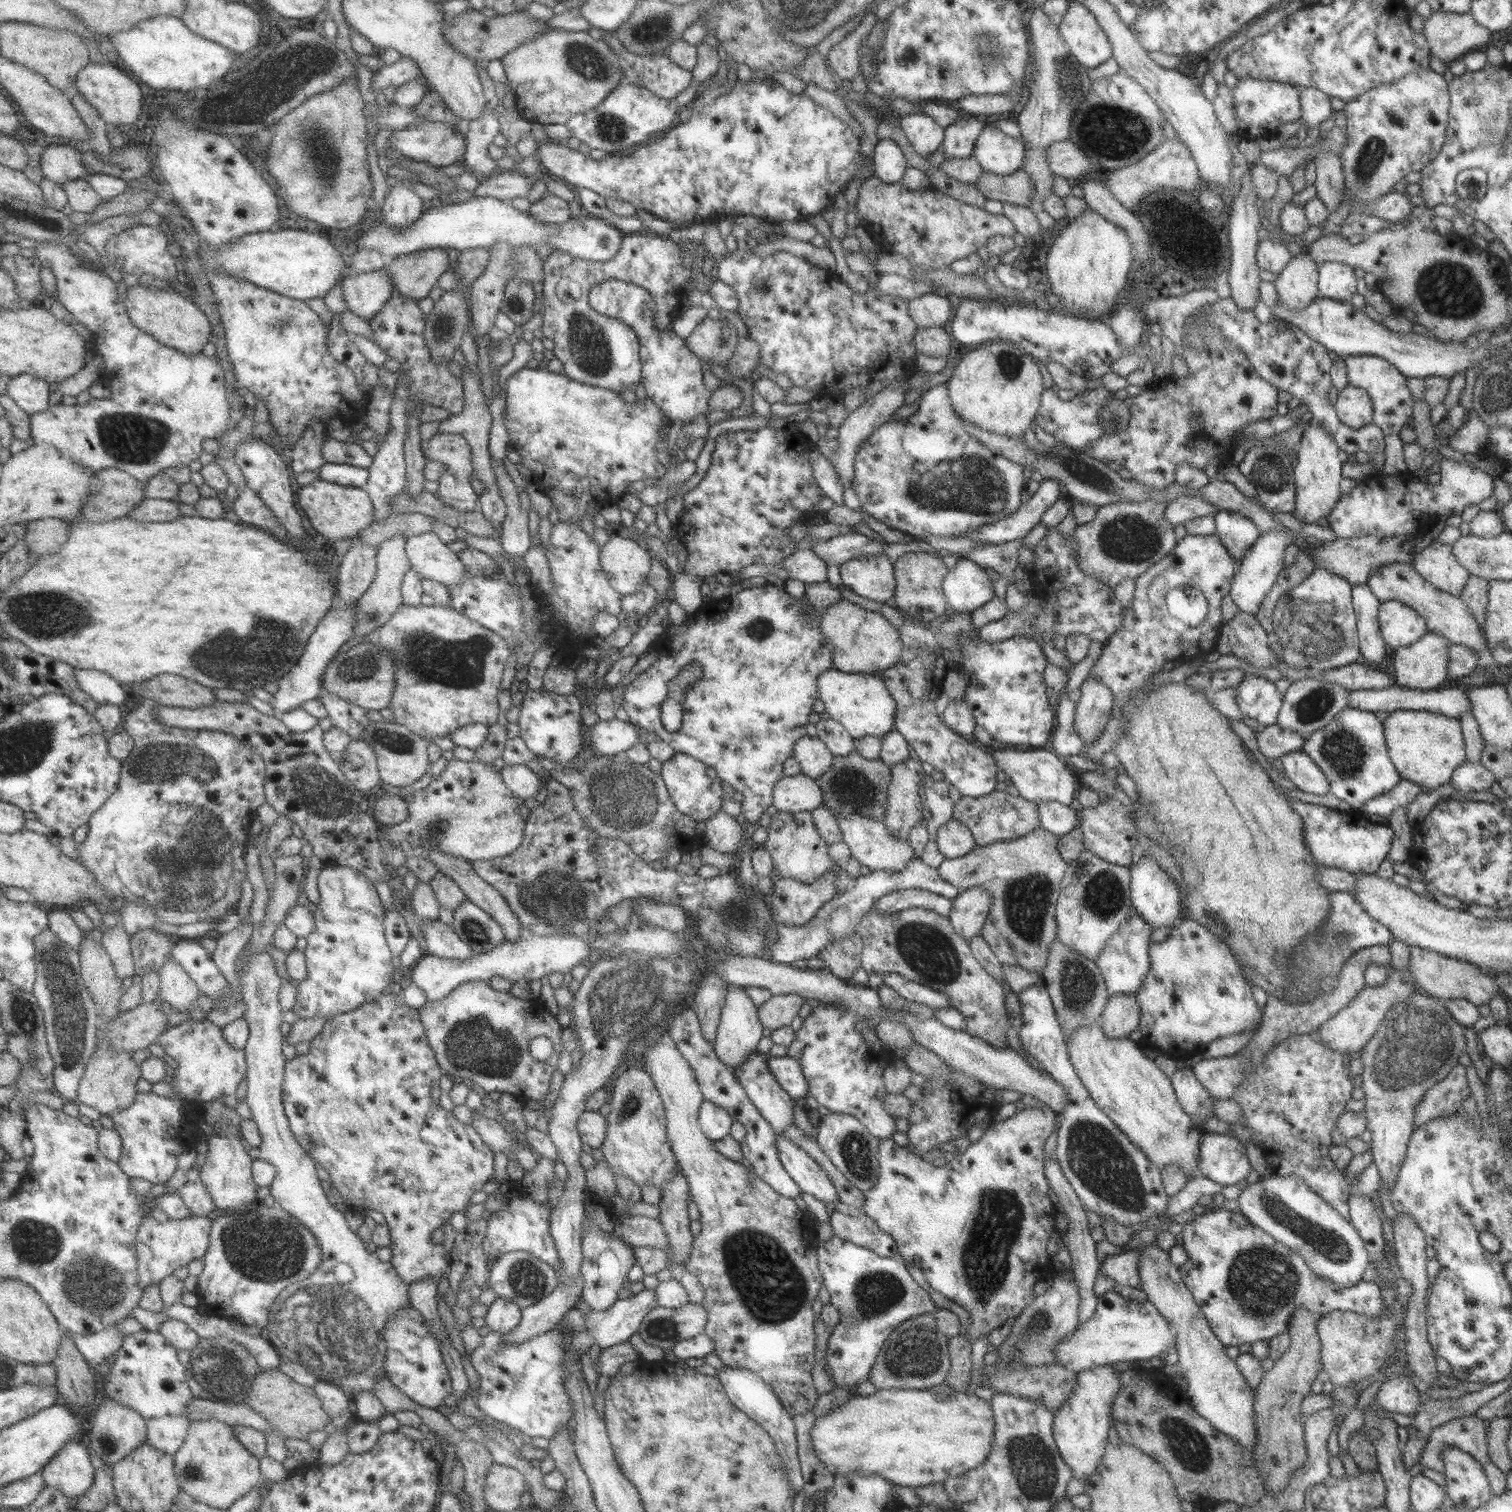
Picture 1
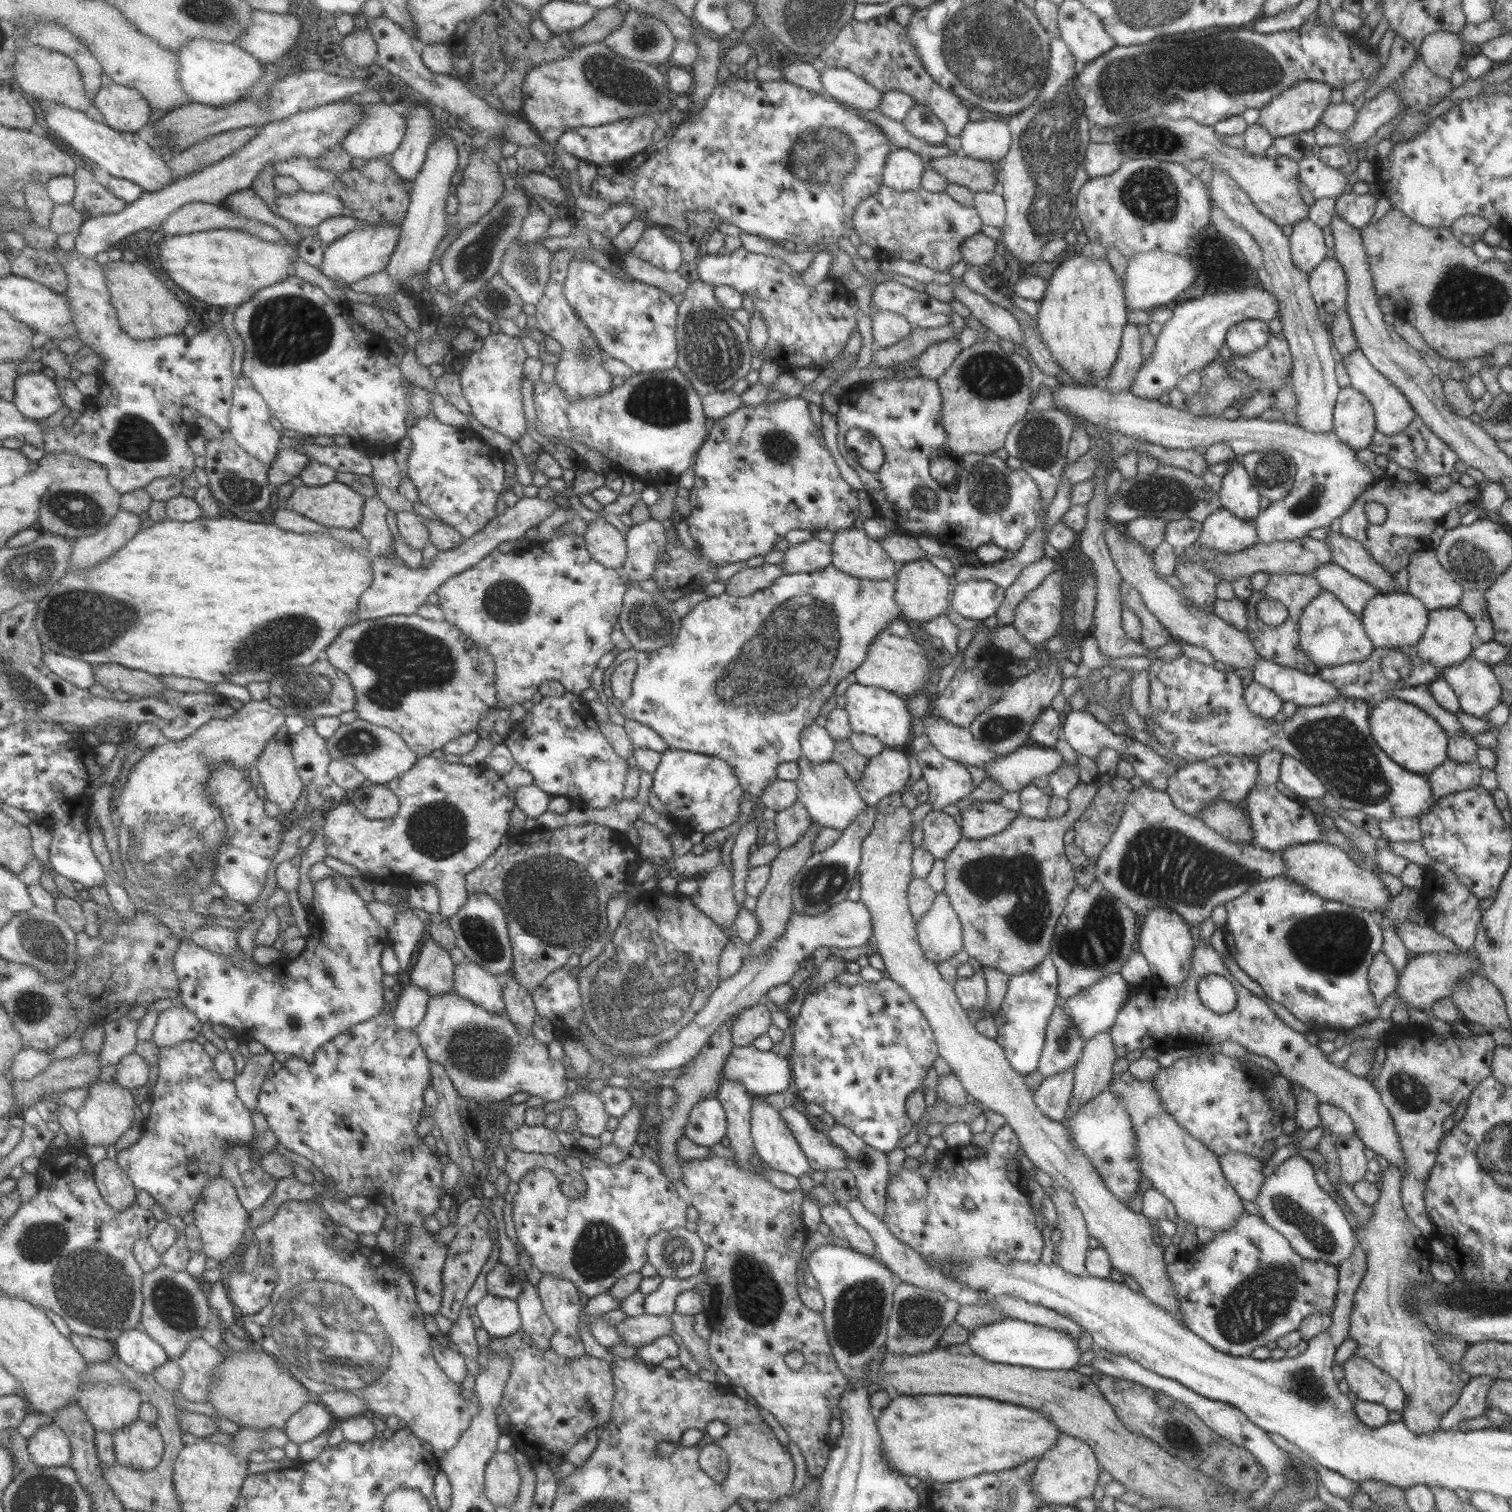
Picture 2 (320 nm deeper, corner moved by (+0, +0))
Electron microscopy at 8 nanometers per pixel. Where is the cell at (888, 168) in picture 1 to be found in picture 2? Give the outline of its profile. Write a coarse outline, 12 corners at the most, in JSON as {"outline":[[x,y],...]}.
{"outline":[[906,148],[886,156],[882,185],[920,187],[925,161]]}

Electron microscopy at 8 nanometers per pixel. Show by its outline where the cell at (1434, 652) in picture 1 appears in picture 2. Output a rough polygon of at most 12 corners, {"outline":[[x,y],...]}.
{"outline":[[1458,605],[1428,611],[1415,648],[1441,671],[1471,656],[1475,625]]}

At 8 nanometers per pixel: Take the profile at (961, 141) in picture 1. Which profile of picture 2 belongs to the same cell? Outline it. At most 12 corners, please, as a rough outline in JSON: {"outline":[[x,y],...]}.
{"outline":[[848,20],[817,58],[897,90],[959,136],[968,109],[933,82],[906,28]]}

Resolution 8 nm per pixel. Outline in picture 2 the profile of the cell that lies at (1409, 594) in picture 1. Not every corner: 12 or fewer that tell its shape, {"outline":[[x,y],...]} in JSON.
{"outline":[[1327,529],[1324,543],[1332,564],[1394,592],[1391,574],[1375,563],[1360,542]]}

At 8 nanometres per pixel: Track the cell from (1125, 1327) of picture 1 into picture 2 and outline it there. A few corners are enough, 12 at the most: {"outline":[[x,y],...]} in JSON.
{"outline":[[1005,1318],[968,1331],[983,1360],[1073,1370],[1064,1332]]}

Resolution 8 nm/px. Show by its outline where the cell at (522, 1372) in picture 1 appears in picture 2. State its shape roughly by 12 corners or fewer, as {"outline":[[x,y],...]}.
{"outline":[[701,1271],[689,1278],[661,1278],[644,1295],[643,1314],[671,1315],[677,1295],[705,1283]]}

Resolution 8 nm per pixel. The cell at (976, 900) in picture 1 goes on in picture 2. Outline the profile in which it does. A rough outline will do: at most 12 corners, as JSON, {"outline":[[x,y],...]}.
{"outline":[[943,892],[915,922],[922,955],[936,965],[962,949]]}

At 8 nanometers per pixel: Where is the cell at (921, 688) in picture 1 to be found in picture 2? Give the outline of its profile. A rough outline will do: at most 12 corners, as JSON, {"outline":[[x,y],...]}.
{"outline":[[930,743],[913,758],[932,811],[973,792],[963,764]]}

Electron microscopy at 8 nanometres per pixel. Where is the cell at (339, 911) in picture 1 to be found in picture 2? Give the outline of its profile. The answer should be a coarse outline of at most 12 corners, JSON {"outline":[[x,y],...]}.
{"outline":[[345,875],[275,975],[182,941],[184,1006],[313,1061],[385,1010],[392,942]]}

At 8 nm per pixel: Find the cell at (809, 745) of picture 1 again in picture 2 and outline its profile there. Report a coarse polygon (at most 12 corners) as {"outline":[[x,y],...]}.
{"outline":[[811,723],[800,732],[800,751],[809,762],[831,760],[834,741]]}

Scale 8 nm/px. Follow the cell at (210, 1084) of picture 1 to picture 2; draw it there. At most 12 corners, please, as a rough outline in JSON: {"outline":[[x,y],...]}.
{"outline":[[197,1040],[160,1049],[151,1111],[117,1152],[166,1216],[216,1178],[247,1210],[279,1179]]}

